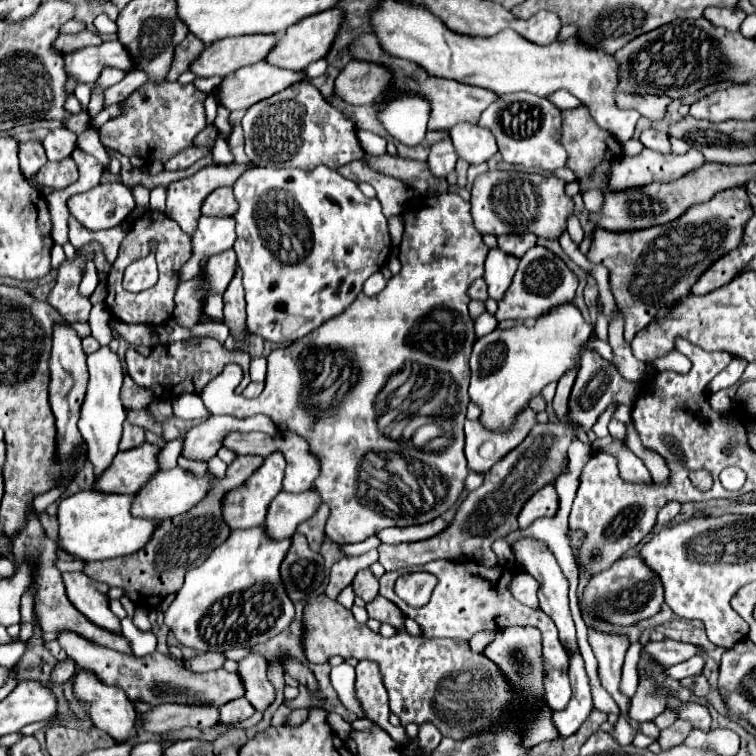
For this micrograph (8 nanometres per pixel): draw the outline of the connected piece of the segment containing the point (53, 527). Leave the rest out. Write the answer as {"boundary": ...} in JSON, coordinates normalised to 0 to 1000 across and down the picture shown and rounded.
{"boundary":[[[52,680],[52,688],[57,693],[57,701],[60,701],[62,712],[67,712],[73,717],[73,709],[78,706],[78,688],[75,685],[67,685],[62,680]]]}

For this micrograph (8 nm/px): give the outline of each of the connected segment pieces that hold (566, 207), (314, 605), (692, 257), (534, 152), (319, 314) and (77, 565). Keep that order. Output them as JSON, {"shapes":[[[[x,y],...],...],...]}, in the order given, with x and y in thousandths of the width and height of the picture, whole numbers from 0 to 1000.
{"shapes":[[[[642,228],[623,251],[623,283],[636,310],[708,310],[737,317],[750,304],[750,288],[758,283],[758,265],[747,257],[747,241],[734,233],[692,228]]],[[[419,786],[419,788],[406,791],[403,804],[401,804],[401,825],[403,825],[401,854],[403,854],[406,873],[417,876],[417,878],[427,878],[443,865],[448,865],[454,870],[496,873],[504,884],[507,902],[509,902],[509,910],[515,915],[517,939],[522,939],[522,944],[530,950],[530,958],[573,955],[583,966],[586,974],[594,974],[599,979],[610,979],[615,974],[628,971],[644,955],[657,952],[663,942],[671,942],[676,937],[676,931],[671,931],[671,929],[676,929],[679,918],[676,918],[671,899],[660,889],[660,884],[655,884],[655,878],[649,878],[649,873],[644,873],[642,868],[623,862],[615,847],[594,847],[594,844],[575,847],[575,844],[549,844],[549,841],[544,841],[536,833],[536,812],[520,796],[515,796],[507,788],[499,788],[483,804],[488,810],[488,817],[517,825],[525,833],[525,839],[517,841],[517,844],[507,844],[504,839],[488,833],[483,825],[475,825],[467,817],[464,807],[454,804],[446,794],[438,794],[430,786]]],[[[967,249],[946,257],[938,267],[914,272],[901,288],[840,304],[803,307],[790,302],[776,341],[798,349],[808,360],[808,384],[827,418],[827,444],[840,444],[851,437],[880,399],[906,394],[914,376],[959,333],[978,325],[983,296],[996,286],[985,249]]],[[[697,122],[660,127],[660,132],[636,151],[634,167],[652,175],[668,214],[694,217],[718,228],[734,228],[750,214],[750,201],[742,193],[742,146],[721,130]]],[[[422,220],[417,225],[398,225],[398,222],[332,222],[327,225],[313,241],[311,241],[311,262],[316,265],[316,278],[311,283],[313,288],[313,317],[311,317],[311,333],[313,333],[313,347],[316,354],[321,360],[321,378],[324,378],[324,397],[327,397],[327,434],[358,452],[366,455],[385,455],[401,444],[406,444],[409,439],[414,439],[417,434],[422,434],[427,426],[448,418],[467,397],[470,392],[480,384],[483,370],[501,360],[504,352],[509,352],[515,336],[517,336],[517,315],[515,315],[515,304],[512,304],[512,288],[504,280],[504,270],[499,262],[485,262],[480,259],[480,254],[472,249],[470,241],[454,235],[446,225],[433,222],[433,220]]],[[[75,739],[73,742],[73,749],[77,751],[77,754],[83,757],[93,757],[93,755],[110,755],[110,751],[112,749],[112,745],[107,741],[82,741]]]]}

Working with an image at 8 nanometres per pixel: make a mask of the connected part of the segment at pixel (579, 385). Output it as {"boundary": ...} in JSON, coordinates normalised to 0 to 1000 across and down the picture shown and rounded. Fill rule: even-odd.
{"boundary":[[[771,466],[769,468],[769,487],[761,503],[761,511],[755,516],[755,529],[753,529],[753,540],[755,540],[755,556],[761,556],[763,561],[769,561],[766,566],[771,566],[771,571],[779,571],[782,563],[790,558],[792,548],[803,542],[806,534],[819,532],[819,534],[829,534],[832,540],[837,537],[843,521],[845,521],[845,508],[829,505],[808,479],[798,476],[792,468],[787,466]]]}

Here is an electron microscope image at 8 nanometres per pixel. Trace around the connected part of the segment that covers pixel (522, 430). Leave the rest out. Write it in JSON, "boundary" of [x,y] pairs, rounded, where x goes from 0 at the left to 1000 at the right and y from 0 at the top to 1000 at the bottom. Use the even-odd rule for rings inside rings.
{"boundary":[[[697,540],[681,566],[676,571],[660,574],[660,571],[647,571],[639,563],[631,566],[628,556],[615,558],[615,603],[620,611],[623,624],[642,627],[655,611],[660,611],[668,601],[673,601],[681,590],[687,590],[694,577],[702,571],[702,566],[710,561],[710,545]],[[642,574],[642,582],[639,582]]]}

